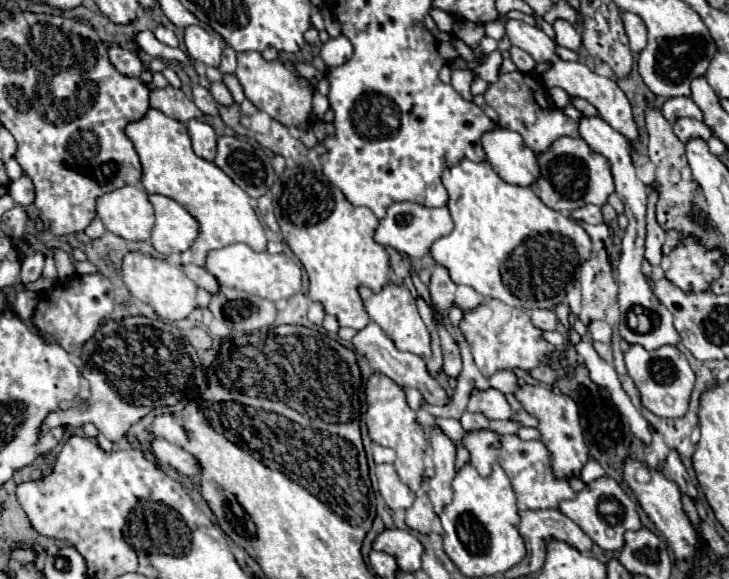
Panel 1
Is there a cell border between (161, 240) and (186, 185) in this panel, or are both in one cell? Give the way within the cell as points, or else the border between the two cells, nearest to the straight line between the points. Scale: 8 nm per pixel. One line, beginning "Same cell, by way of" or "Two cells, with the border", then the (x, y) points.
Two cells, with the border (149, 194), (165, 195), (170, 197), (170, 199), (174, 199), (198, 221), (198, 236), (194, 239), (189, 249), (180, 253)

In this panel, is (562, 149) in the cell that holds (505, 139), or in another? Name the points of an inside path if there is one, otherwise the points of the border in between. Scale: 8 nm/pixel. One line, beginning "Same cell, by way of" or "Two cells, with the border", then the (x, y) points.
Two cells, with the border (532, 186), (534, 186), (534, 183), (538, 180), (539, 177), (539, 165), (537, 156)

